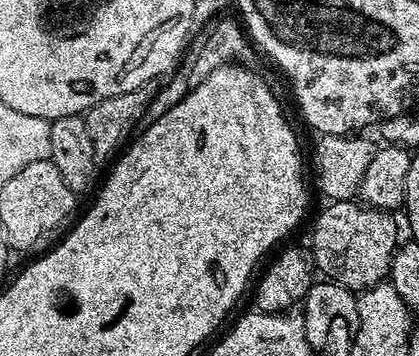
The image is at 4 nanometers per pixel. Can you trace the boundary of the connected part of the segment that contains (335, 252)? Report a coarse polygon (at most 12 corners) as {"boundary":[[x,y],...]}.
{"boundary":[[332,201],[312,227],[325,280],[359,293],[385,282],[396,215]]}

